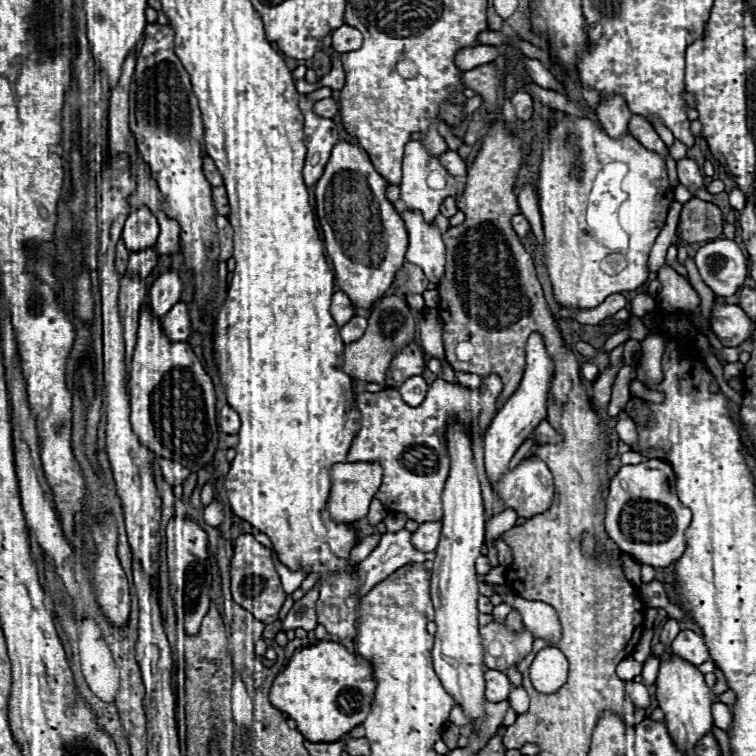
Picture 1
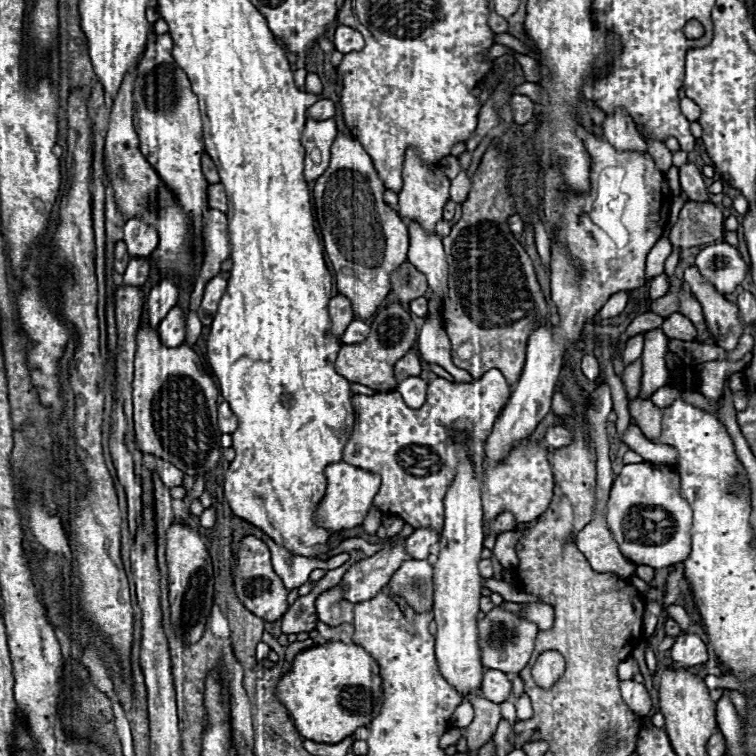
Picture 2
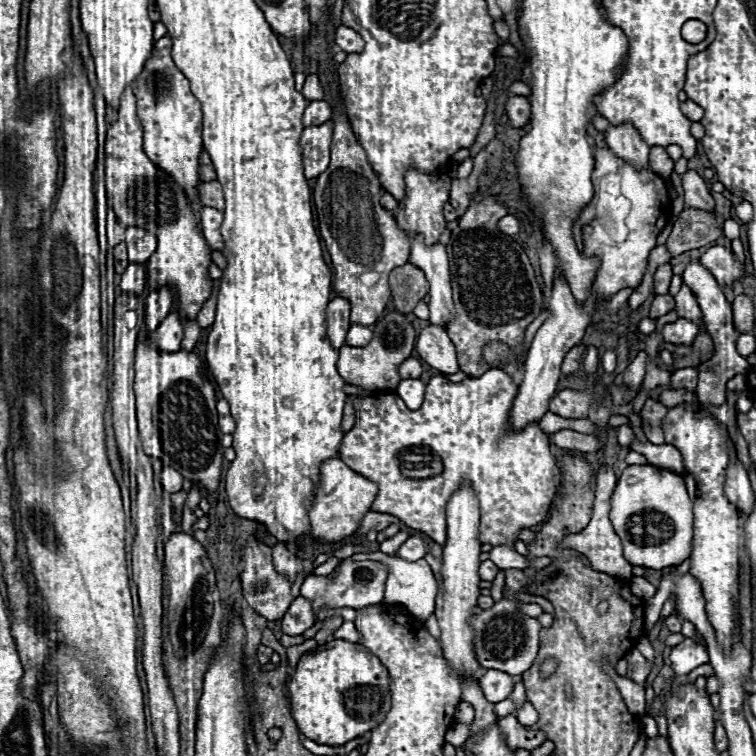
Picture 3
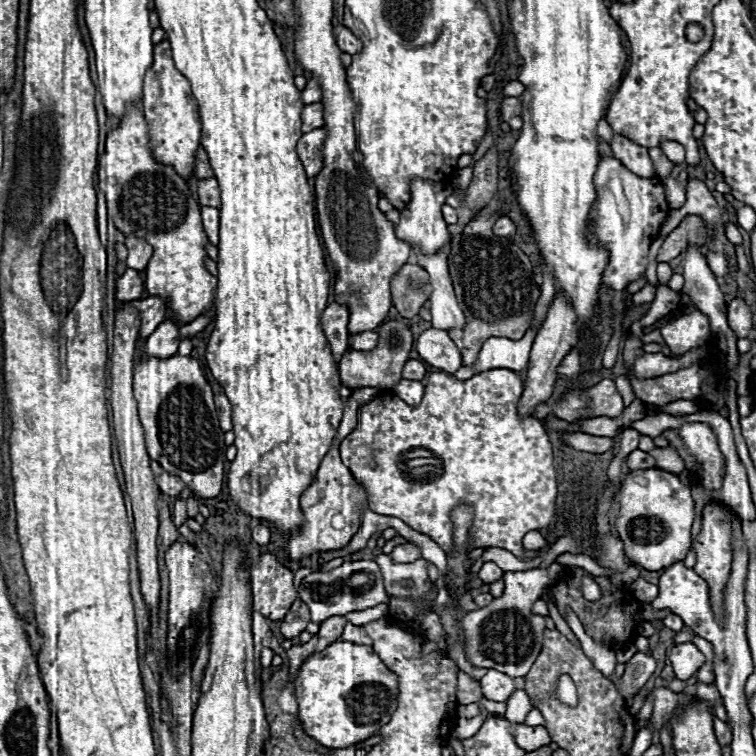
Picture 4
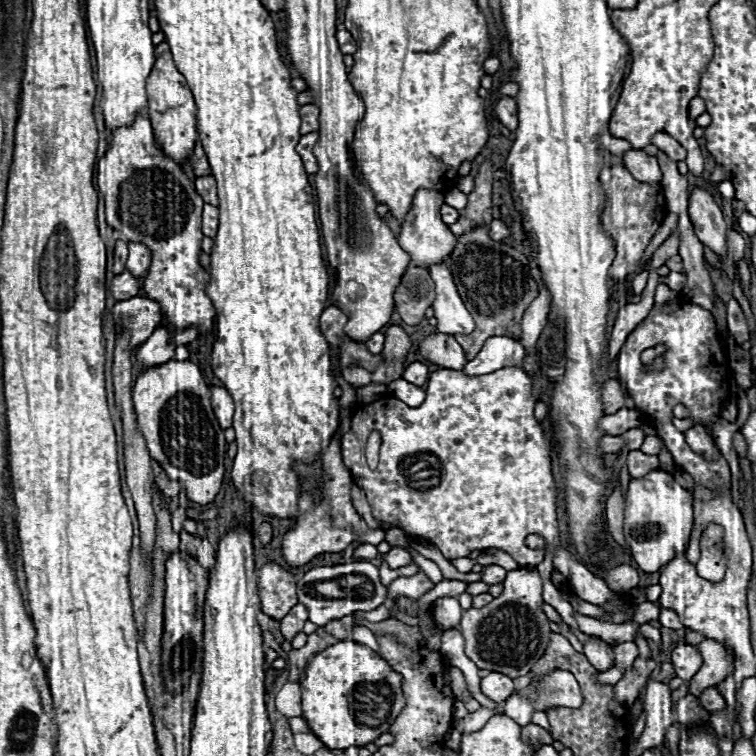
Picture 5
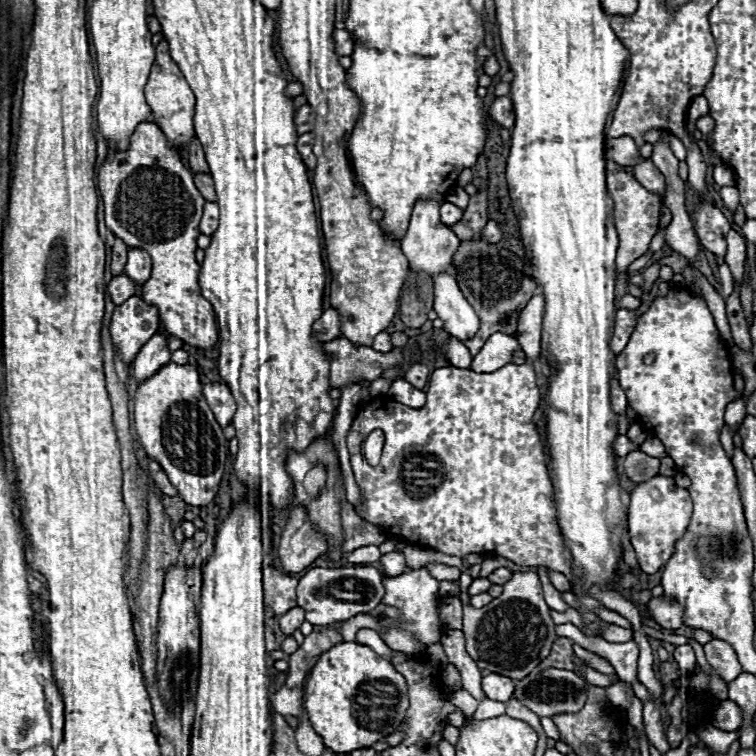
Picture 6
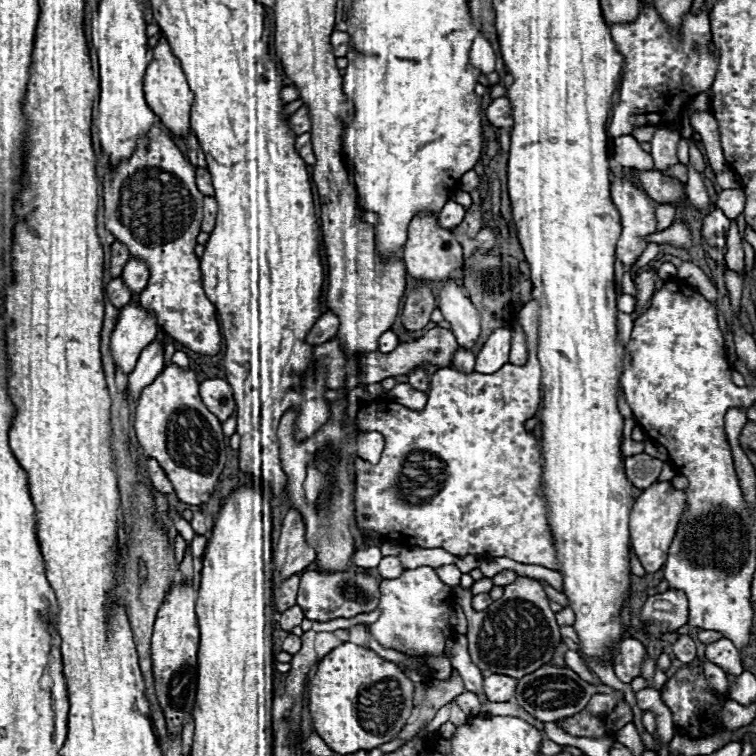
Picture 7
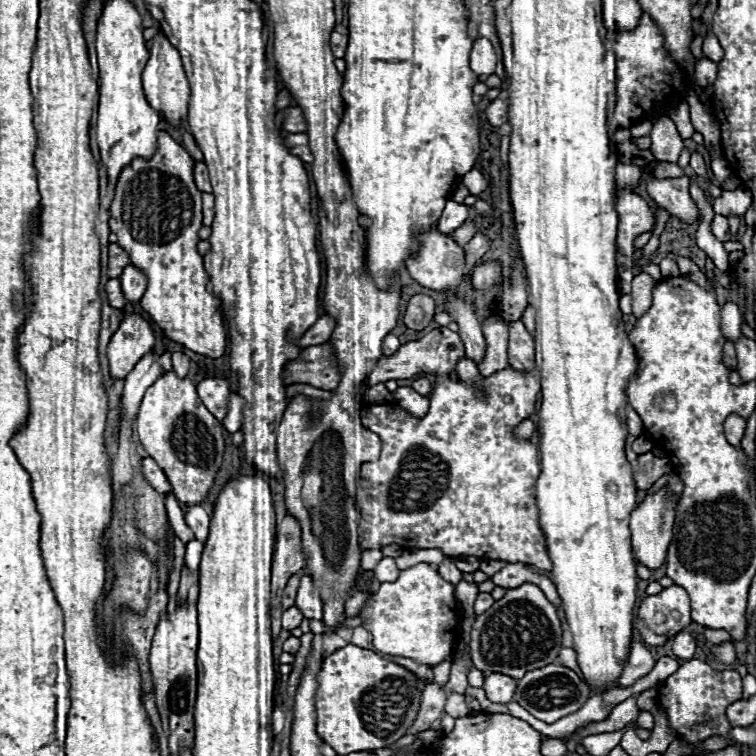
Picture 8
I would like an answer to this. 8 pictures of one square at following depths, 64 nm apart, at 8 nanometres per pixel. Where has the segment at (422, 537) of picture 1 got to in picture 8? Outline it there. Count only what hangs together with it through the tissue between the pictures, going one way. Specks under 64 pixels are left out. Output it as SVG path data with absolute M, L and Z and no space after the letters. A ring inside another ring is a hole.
M384 558L382 562L378 562L378 566L376 566L376 570L374 570L374 574L376 574L376 578L378 578L380 582L392 582L392 580L396 580L398 572L400 572L400 570L396 568L394 558Z

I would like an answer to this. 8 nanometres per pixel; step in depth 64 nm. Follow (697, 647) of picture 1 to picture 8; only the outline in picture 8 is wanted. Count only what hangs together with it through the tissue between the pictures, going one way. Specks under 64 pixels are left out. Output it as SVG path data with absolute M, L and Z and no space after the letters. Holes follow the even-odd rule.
M678 632L674 636L672 650L680 660L690 660L694 656L694 650L696 650L696 640L688 632Z

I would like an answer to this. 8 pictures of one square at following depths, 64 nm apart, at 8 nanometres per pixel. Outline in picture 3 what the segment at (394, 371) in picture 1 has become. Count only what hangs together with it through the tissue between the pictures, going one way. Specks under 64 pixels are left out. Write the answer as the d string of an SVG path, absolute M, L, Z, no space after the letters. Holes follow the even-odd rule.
M406 358L400 364L400 376L402 378L420 378L422 374L422 364L418 358Z

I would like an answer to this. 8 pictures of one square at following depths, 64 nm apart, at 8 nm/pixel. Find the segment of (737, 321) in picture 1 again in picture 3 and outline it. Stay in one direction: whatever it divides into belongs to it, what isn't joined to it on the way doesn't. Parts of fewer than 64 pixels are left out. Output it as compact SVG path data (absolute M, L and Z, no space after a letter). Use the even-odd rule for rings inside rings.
M692 260L686 266L682 278L684 278L684 284L696 296L696 302L700 304L700 310L702 310L702 316L704 316L704 322L706 322L706 330L712 336L712 342L714 342L714 356L712 356L712 360L708 360L708 362L698 366L700 380L698 380L698 386L696 386L696 396L698 396L698 400L702 404L722 406L726 402L726 382L730 378L734 378L736 374L744 374L750 368L746 358L742 358L736 352L736 340L738 340L740 332L736 332L736 328L732 324L732 306L726 302L726 298L724 298L720 286L718 286L718 282L714 280L714 276L698 260Z

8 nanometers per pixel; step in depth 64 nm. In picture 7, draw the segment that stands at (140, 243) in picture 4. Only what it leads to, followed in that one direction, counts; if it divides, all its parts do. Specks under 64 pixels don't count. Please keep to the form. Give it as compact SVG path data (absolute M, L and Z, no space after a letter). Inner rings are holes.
M130 258L128 264L124 266L124 272L122 272L122 280L126 284L126 288L136 296L140 294L146 284L148 284L148 268L142 260L136 260L136 258Z

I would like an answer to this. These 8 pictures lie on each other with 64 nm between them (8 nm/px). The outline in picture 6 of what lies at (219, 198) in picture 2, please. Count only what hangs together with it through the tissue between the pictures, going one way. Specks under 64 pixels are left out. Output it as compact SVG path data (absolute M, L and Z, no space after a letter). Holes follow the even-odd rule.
M198 172L196 176L194 176L194 184L196 184L196 188L202 192L202 196L206 198L206 200L212 200L212 202L216 202L216 192L214 192L214 180L212 180L212 176L210 174L204 174L204 172Z

